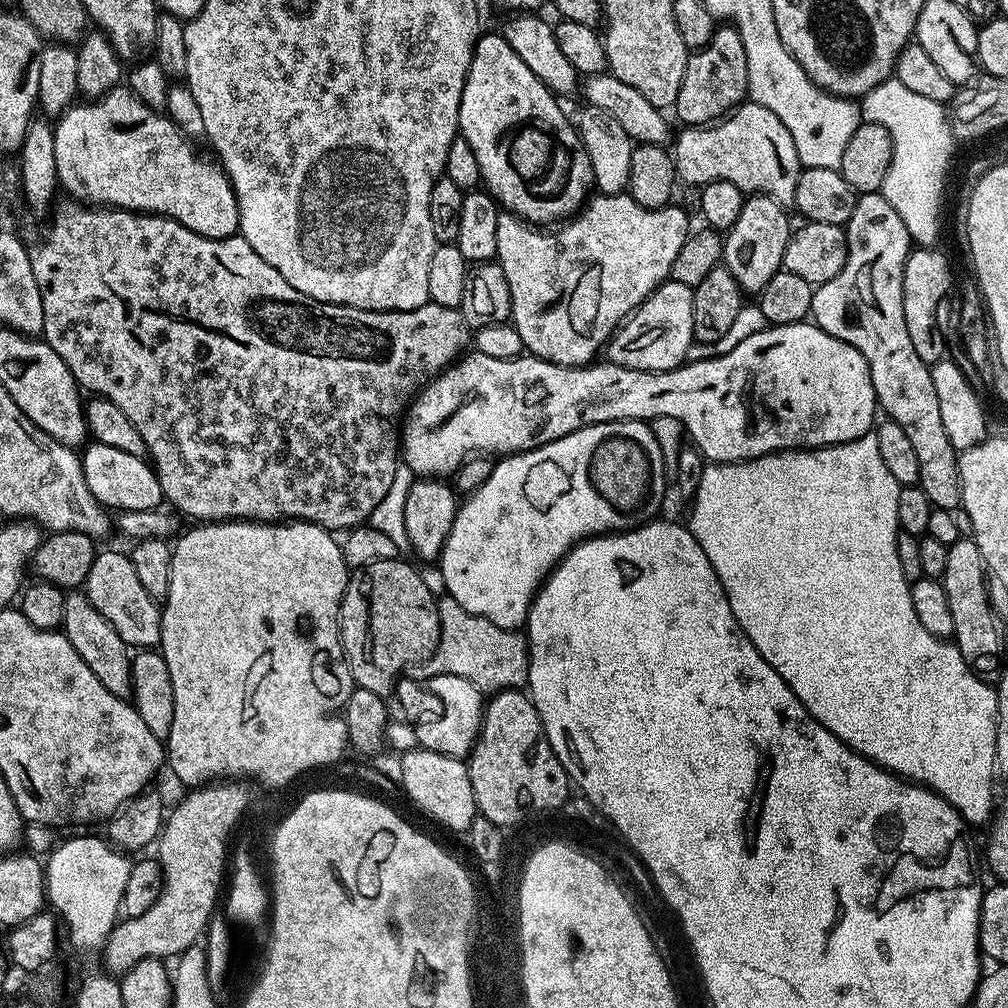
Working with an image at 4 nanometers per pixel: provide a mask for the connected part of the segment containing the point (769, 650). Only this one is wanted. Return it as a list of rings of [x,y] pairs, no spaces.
[[[875,431],[867,432],[862,438],[851,440],[845,444],[831,444],[825,448],[797,448],[787,452],[772,452],[768,456],[759,456],[753,460],[741,460],[740,476],[736,476],[736,480],[740,480],[740,492],[744,492],[744,496],[740,496],[740,532],[736,532],[736,544],[740,544],[740,536],[744,536],[744,540],[748,540],[748,552],[768,552],[768,556],[720,556],[720,548],[716,548],[716,552],[712,552],[712,548],[708,548],[706,554],[710,558],[710,566],[714,566],[718,578],[726,590],[728,601],[730,602],[730,610],[734,610],[734,618],[738,618],[738,626],[742,626],[742,630],[748,635],[750,642],[754,642],[758,654],[762,654],[762,658],[766,663],[784,679],[786,686],[790,686],[790,690],[794,690],[794,694],[800,699],[802,706],[806,706],[809,714],[826,730],[830,730],[830,734],[834,734],[843,744],[850,746],[859,756],[864,756],[867,760],[873,760],[881,768],[886,769],[888,772],[895,772],[897,776],[913,784],[923,784],[925,788],[930,788],[932,791],[937,792],[942,798],[946,798],[946,802],[950,802],[950,806],[958,809],[965,825],[972,826],[972,824],[984,823],[984,825],[987,825],[994,812],[994,800],[992,804],[992,779],[998,776],[996,766],[998,692],[993,685],[992,688],[988,685],[991,683],[987,679],[977,676],[975,672],[970,670],[970,666],[962,658],[962,654],[956,648],[955,643],[930,634],[930,630],[924,629],[922,622],[918,622],[918,614],[914,614],[912,589],[910,582],[906,578],[906,574],[902,574],[902,562],[898,562],[898,546],[896,545],[896,533],[900,531],[900,523],[898,522],[898,494],[902,485],[894,478],[894,474],[890,474],[890,470],[886,470],[886,462],[882,462],[882,453],[878,450],[878,438]]]

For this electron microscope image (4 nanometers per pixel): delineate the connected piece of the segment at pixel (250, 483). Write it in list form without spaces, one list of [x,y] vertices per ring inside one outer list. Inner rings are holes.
[[[64,198],[61,204],[60,202],[61,200],[55,205],[54,215],[51,217],[51,220],[56,224],[56,236],[49,236],[52,239],[52,248],[56,248],[56,252],[44,252],[44,256],[40,256],[40,260],[36,260],[32,264],[34,278],[38,282],[38,290],[42,294],[42,314],[44,315],[42,339],[45,344],[50,345],[54,354],[58,354],[58,358],[62,358],[62,362],[66,362],[70,374],[81,389],[87,390],[89,388],[89,393],[108,399],[118,406],[127,418],[130,418],[134,430],[138,430],[138,434],[142,434],[142,438],[146,442],[150,463],[156,469],[156,477],[160,483],[164,500],[167,503],[172,503],[173,506],[171,505],[171,507],[177,513],[185,512],[186,515],[193,516],[193,521],[196,522],[219,522],[221,520],[291,522],[293,520],[306,520],[310,524],[327,528],[333,534],[340,534],[345,530],[361,527],[372,515],[372,511],[382,501],[382,498],[386,497],[386,492],[390,490],[391,482],[394,481],[398,457],[402,452],[402,421],[406,415],[406,409],[411,405],[421,388],[425,388],[431,380],[435,380],[445,368],[449,367],[465,351],[463,348],[467,344],[469,347],[470,329],[468,323],[464,320],[464,315],[460,313],[460,309],[438,306],[429,302],[422,305],[421,308],[406,310],[405,312],[367,312],[361,308],[351,308],[345,304],[323,304],[298,290],[294,290],[294,286],[290,286],[290,282],[286,282],[286,278],[282,278],[282,274],[278,274],[278,270],[274,270],[274,266],[270,266],[270,262],[266,262],[259,256],[254,250],[254,246],[250,246],[250,242],[246,242],[243,236],[239,234],[227,236],[224,240],[211,240],[193,232],[185,224],[179,224],[178,221],[170,219],[169,216],[157,216],[151,212],[133,212],[126,208],[89,206],[87,203],[71,198]],[[296,476],[304,476],[304,480],[308,480],[308,476],[312,476],[312,492],[300,492],[300,480],[296,480]]]

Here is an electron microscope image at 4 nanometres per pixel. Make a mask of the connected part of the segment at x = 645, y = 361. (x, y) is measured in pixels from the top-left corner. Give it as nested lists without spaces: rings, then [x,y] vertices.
[[[669,278],[659,288],[655,288],[612,333],[612,338],[606,345],[607,359],[630,370],[665,372],[678,368],[685,363],[687,356],[684,355],[687,354],[688,347],[693,347],[693,326],[692,289]]]

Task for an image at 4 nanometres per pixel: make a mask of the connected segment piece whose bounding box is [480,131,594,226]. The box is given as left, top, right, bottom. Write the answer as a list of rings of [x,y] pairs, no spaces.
[[[579,131],[574,134],[562,132],[562,140],[568,140],[568,144],[574,148],[574,162],[572,162],[572,176],[570,176],[568,192],[564,192],[560,198],[538,200],[538,198],[534,198],[534,196],[530,196],[526,192],[526,188],[522,186],[520,178],[516,176],[516,172],[510,168],[510,164],[506,160],[508,144],[512,144],[512,138],[516,138],[516,136],[498,136],[498,138],[494,138],[492,144],[498,150],[500,164],[494,164],[494,170],[492,170],[490,168],[492,164],[488,162],[488,172],[486,172],[486,168],[480,168],[480,178],[483,187],[491,192],[493,198],[496,199],[497,205],[511,212],[512,215],[519,216],[521,220],[533,226],[556,226],[569,218],[575,217],[585,201],[589,199],[590,191],[588,192],[588,187],[591,189],[594,184],[594,170],[590,166],[590,154],[586,154],[584,142],[578,142],[579,137]]]

